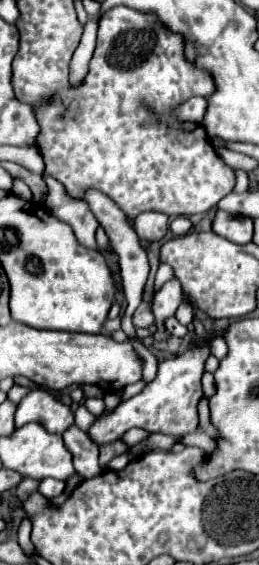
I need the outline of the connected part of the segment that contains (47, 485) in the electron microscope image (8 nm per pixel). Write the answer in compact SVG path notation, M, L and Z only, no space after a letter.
M42 479L40 485L38 485L38 491L48 497L48 499L54 499L58 495L62 495L64 491L64 481L56 481L56 479Z

